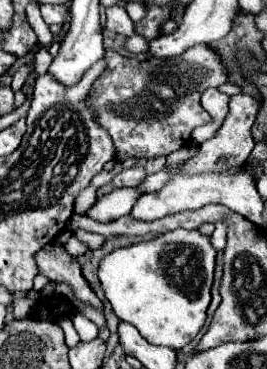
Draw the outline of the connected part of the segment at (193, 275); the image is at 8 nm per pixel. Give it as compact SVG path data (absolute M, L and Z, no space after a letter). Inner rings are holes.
M177 228L153 240L135 242L131 246L115 248L113 252L105 254L105 258L101 258L99 262L97 276L105 292L105 298L111 302L115 314L121 320L131 322L141 332L141 336L151 344L161 344L179 350L185 344L189 344L205 324L207 308L211 302L215 254L217 250L211 244L211 236L205 236L199 230Z

